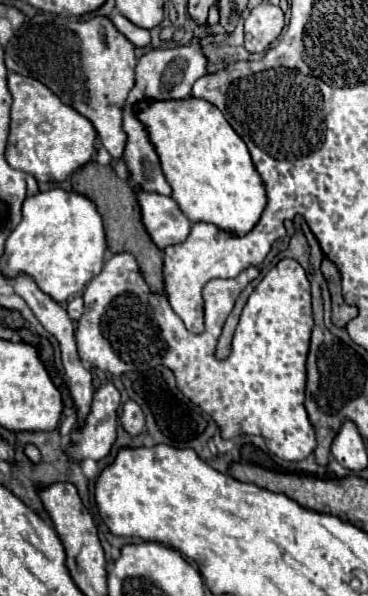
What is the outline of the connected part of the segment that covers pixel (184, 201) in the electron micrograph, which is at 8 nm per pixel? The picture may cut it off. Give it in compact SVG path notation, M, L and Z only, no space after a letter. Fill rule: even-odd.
M193 96L183 100L159 100L159 102L151 102L151 98L145 98L143 102L135 104L135 114L139 114L139 122L143 122L151 138L151 144L159 154L163 174L173 188L171 198L179 204L179 208L191 222L211 222L217 228L239 236L247 234L257 224L267 202L263 182L251 162L245 142L229 126L229 122L225 120L217 106L203 98Z

